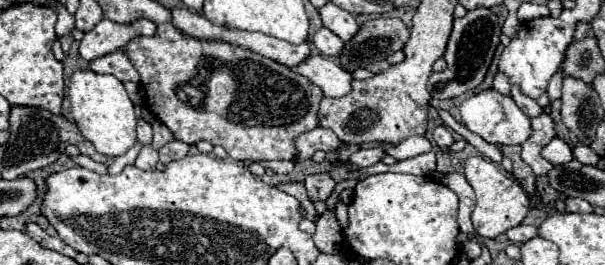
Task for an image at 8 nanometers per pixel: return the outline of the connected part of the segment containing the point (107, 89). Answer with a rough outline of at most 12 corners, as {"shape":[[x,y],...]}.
{"shape":[[112,75],[68,81],[72,117],[98,153],[136,143],[136,113]]}

